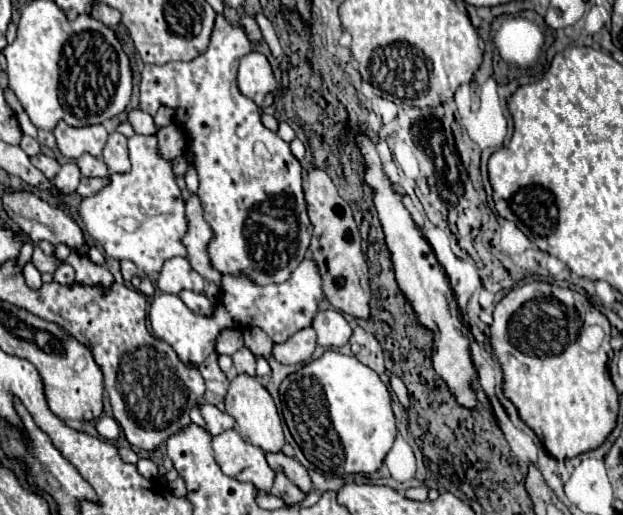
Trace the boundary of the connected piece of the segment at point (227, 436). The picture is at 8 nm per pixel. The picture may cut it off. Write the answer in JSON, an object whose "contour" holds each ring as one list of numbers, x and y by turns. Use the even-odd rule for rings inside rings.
{"contour":[[228,429,212,437,214,459,220,469,242,483,252,483,258,491,268,493,274,481,274,471,266,463,264,451,242,441,236,429]]}

